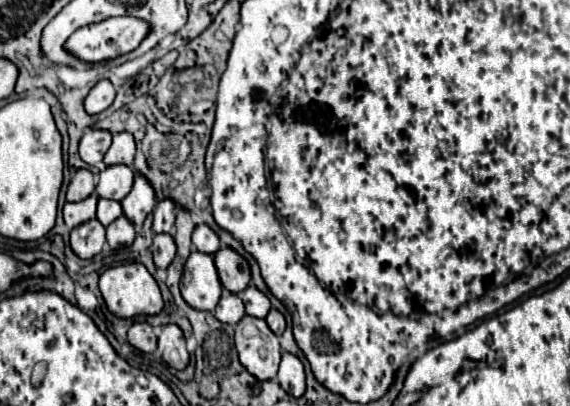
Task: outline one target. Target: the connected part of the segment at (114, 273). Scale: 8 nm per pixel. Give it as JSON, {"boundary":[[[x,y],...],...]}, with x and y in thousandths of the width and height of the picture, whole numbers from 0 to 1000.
{"boundary":[[[226,645],[226,650],[212,650],[184,665],[174,685],[174,714],[188,759],[209,783],[230,783],[240,773],[275,773],[286,759],[279,704],[247,645]]]}

